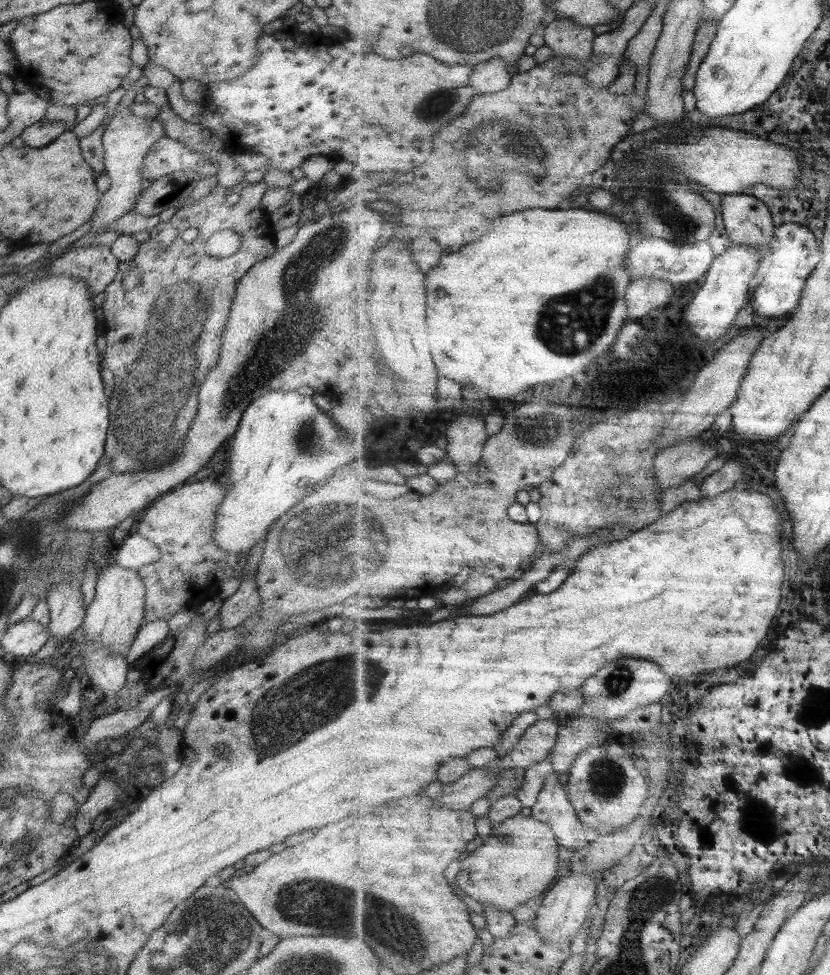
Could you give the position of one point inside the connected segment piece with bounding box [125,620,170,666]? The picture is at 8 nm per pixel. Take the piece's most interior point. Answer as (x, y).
(152, 633)

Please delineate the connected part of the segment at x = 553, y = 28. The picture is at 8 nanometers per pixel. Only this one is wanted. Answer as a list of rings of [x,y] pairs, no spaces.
[[[558,18],[547,25],[546,45],[554,50],[554,56],[561,59],[592,59],[597,37],[593,27],[575,23],[570,19]]]

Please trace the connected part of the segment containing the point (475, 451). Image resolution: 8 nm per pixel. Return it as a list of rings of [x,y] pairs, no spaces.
[[[467,412],[448,425],[448,454],[459,472],[469,473],[479,465],[490,438],[483,414],[472,416]]]

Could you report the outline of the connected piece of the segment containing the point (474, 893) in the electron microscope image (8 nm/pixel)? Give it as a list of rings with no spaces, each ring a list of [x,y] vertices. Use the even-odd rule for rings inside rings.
[[[519,814],[505,820],[499,827],[493,828],[491,835],[479,849],[462,862],[458,874],[458,885],[481,904],[493,904],[498,908],[512,911],[520,905],[546,892],[560,873],[559,836],[551,824],[538,820],[533,815]]]

